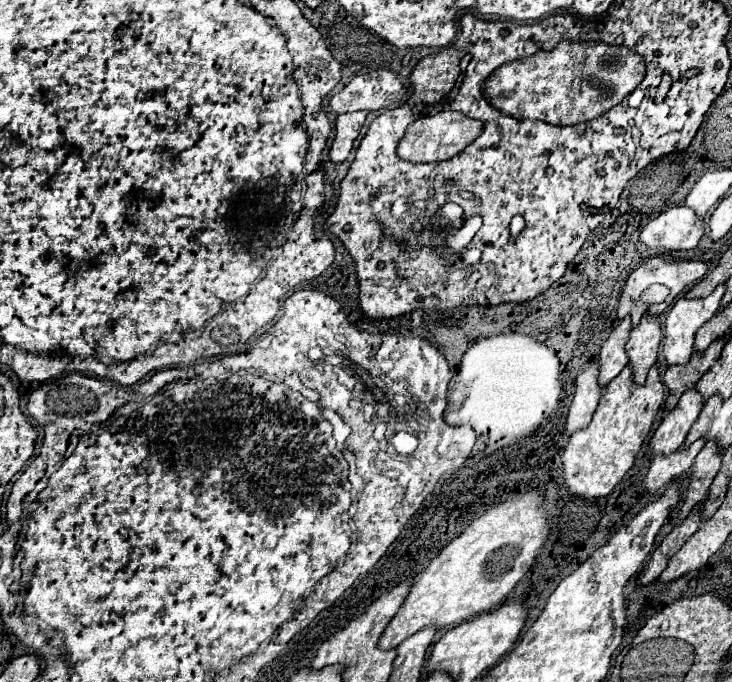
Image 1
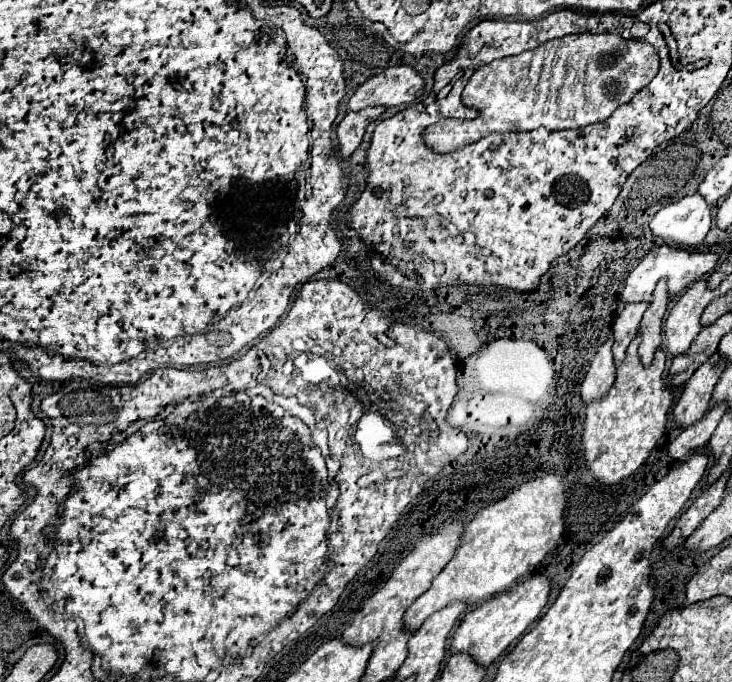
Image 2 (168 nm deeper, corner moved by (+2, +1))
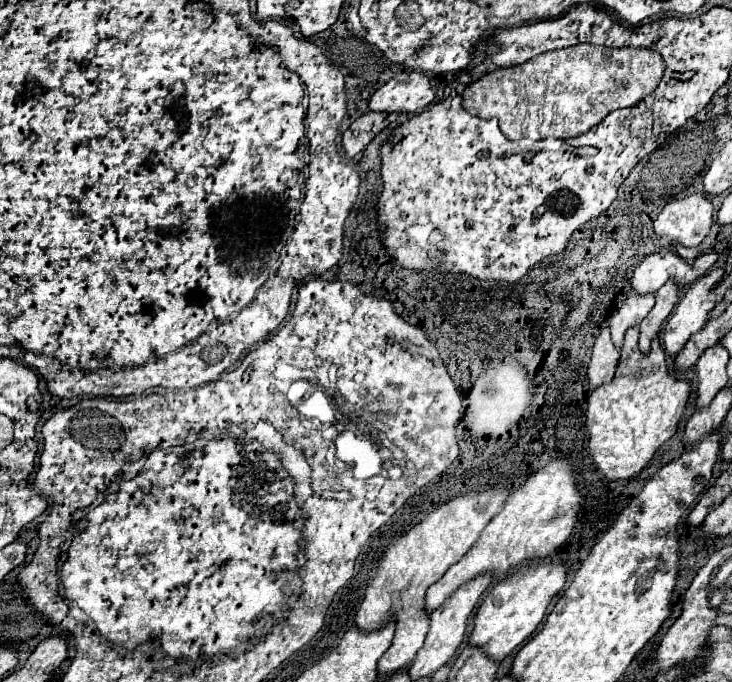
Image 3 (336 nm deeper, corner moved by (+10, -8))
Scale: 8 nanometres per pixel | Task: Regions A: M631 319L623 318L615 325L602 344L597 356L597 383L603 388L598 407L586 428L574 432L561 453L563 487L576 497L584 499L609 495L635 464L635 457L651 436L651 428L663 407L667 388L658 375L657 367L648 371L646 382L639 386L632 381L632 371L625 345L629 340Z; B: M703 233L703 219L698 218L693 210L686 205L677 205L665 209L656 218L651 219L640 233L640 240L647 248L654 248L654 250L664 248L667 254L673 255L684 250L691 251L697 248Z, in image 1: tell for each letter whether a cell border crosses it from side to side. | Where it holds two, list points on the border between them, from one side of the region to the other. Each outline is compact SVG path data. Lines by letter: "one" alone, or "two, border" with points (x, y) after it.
A: two, border (628, 365), (615, 376), (603, 389)
B: one

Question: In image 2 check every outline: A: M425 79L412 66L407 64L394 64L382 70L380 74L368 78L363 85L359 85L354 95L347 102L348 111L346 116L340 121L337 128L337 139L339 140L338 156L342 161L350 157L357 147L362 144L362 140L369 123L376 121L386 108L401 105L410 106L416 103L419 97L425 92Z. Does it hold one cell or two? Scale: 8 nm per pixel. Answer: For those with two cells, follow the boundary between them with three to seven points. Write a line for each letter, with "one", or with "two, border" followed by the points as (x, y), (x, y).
A: two, border (385, 108), (382, 105), (377, 105), (355, 111), (348, 110)

